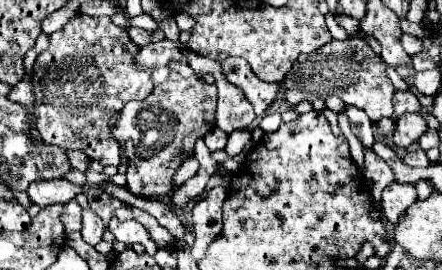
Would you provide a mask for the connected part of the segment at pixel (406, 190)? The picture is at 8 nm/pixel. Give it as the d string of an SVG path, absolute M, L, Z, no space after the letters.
M389 185L383 191L383 215L397 225L399 219L403 217L403 213L407 211L409 205L413 205L417 201L417 191L415 185Z

